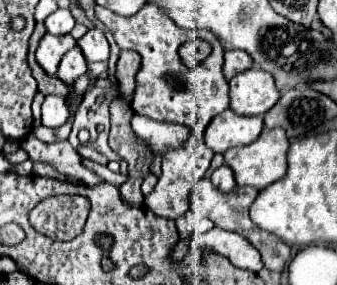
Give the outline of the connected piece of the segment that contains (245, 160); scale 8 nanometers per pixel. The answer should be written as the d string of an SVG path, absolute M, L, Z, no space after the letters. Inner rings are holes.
M265 128L253 144L247 144L241 148L229 148L223 156L225 156L225 164L235 172L235 180L239 186L257 186L259 190L263 190L269 184L273 184L285 176L285 172L287 172L287 148L289 148L289 138L287 138L285 130Z

